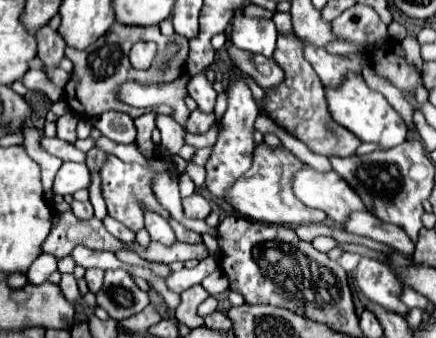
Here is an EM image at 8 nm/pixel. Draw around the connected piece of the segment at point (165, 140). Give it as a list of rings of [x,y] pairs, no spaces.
[[[159,114],[157,116],[157,128],[161,132],[161,150],[171,156],[177,154],[179,148],[183,146],[183,136],[185,136],[185,128],[181,128],[171,116]]]

